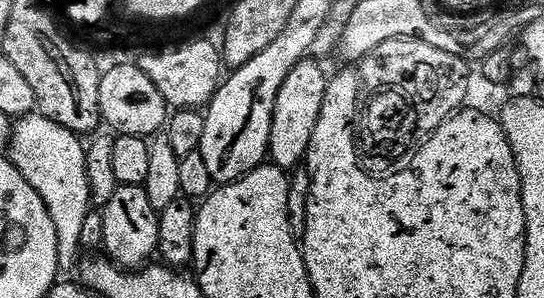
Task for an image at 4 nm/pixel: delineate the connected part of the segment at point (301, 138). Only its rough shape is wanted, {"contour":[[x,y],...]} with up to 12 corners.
{"contour":[[312,56],[274,100],[268,158],[285,172],[307,159],[329,75]]}

